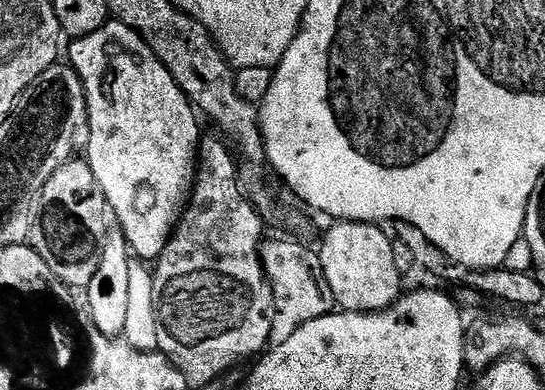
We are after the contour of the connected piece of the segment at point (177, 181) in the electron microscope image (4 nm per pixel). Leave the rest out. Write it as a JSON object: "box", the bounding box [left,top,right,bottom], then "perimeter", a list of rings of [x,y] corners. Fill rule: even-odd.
{"box":[69,19,201,263],"perimeter":[[[114,19],[108,20],[107,24],[97,31],[93,31],[84,37],[74,38],[70,44],[71,58],[69,58],[69,64],[81,79],[83,93],[87,96],[87,128],[89,130],[89,136],[85,141],[85,145],[87,144],[87,154],[85,154],[87,166],[93,171],[93,175],[97,175],[97,183],[101,183],[101,191],[105,191],[108,210],[113,214],[114,220],[115,217],[119,220],[116,221],[118,228],[122,229],[130,252],[144,262],[154,263],[165,251],[167,240],[171,238],[175,226],[178,225],[180,217],[183,216],[183,211],[187,207],[195,183],[196,157],[201,140],[201,132],[199,133],[200,118],[197,116],[197,110],[187,100],[187,96],[181,91],[181,87],[177,87],[173,75],[169,75],[169,71],[160,63],[157,55],[153,55],[151,48],[141,39],[141,35],[137,31],[125,27],[125,23]]]}

